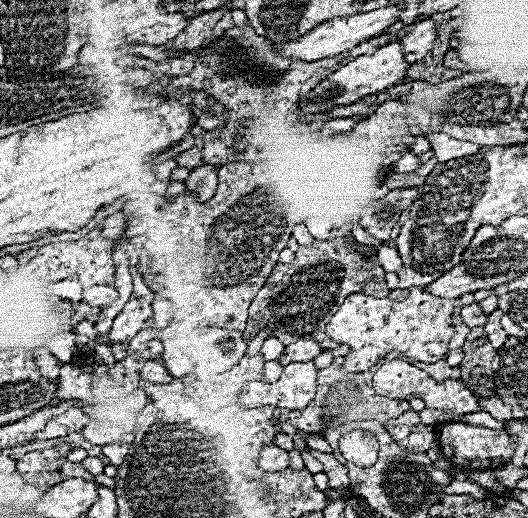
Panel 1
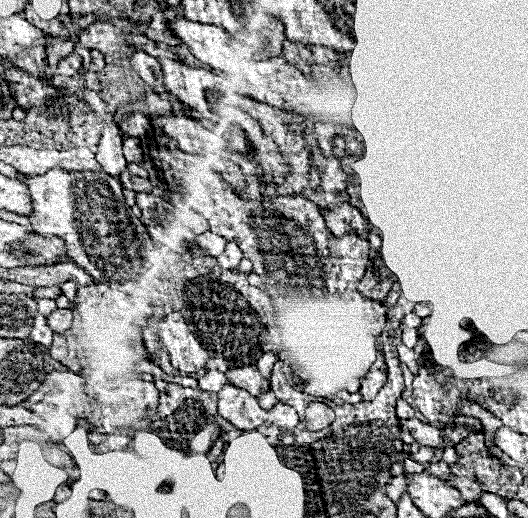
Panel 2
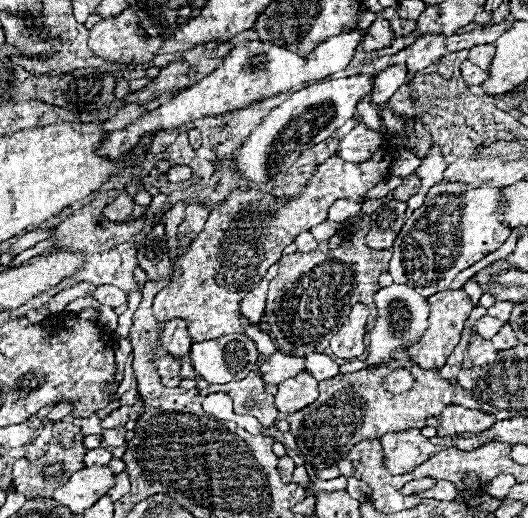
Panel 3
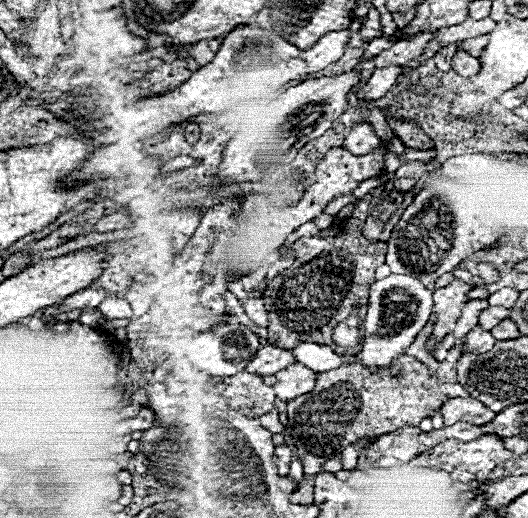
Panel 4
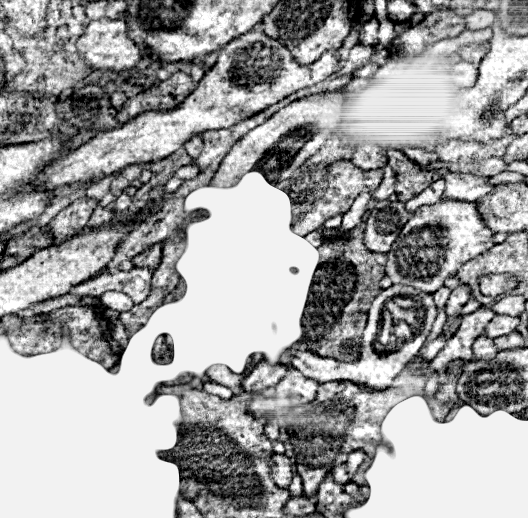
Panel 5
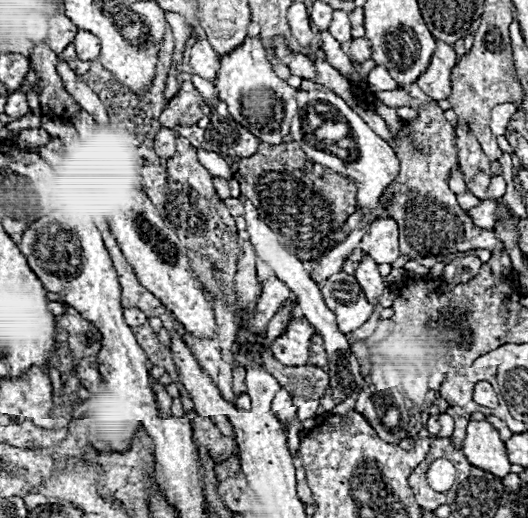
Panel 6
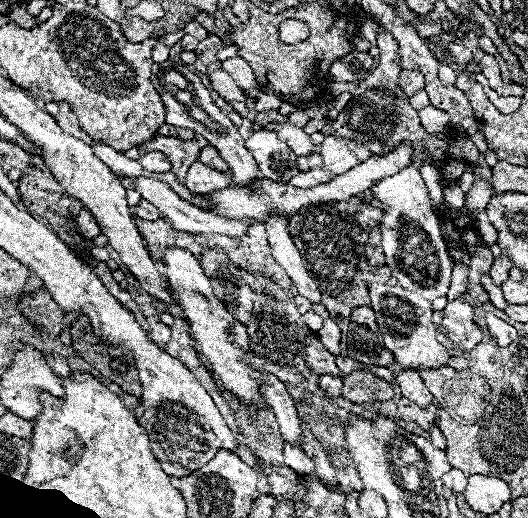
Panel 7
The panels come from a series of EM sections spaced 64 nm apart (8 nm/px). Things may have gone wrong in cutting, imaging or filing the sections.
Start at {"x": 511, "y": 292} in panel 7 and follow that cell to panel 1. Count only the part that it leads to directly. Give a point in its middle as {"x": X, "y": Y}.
{"x": 472, "y": 314}

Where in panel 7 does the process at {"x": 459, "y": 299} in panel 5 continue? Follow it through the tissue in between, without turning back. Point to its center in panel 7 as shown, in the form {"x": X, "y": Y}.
{"x": 460, "y": 327}

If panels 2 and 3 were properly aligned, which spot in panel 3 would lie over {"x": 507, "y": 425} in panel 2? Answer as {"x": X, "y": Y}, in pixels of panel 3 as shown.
{"x": 29, "y": 411}

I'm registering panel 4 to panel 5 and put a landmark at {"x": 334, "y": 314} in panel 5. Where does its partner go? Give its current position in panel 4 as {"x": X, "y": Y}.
{"x": 332, "y": 304}

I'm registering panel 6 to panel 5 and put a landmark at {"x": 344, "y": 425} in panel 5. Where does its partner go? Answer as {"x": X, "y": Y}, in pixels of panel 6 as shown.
{"x": 424, "y": 197}

